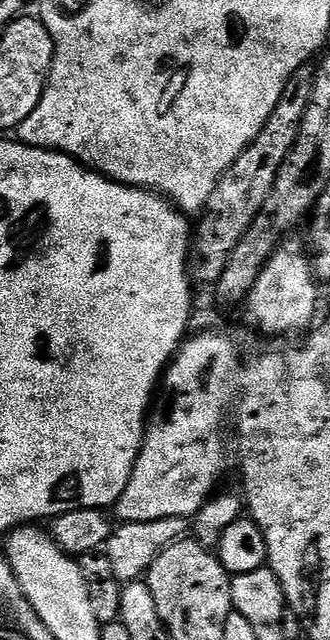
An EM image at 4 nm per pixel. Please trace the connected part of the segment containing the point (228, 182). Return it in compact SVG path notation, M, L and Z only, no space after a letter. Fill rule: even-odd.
M305 66L290 78L280 97L280 105L276 105L264 129L260 129L250 148L240 153L236 161L232 161L232 165L218 179L216 189L212 189L212 197L208 197L204 208L205 214L201 216L203 219L196 223L190 244L188 266L190 278L195 284L217 284L224 273L224 265L228 265L228 257L232 257L232 249L240 245L240 237L248 233L252 221L256 221L256 213L264 209L264 201L268 201L272 185L276 185L276 173L280 173L284 157L292 153L292 145L296 145L296 137L302 132L304 113L312 97L314 74L309 66Z

